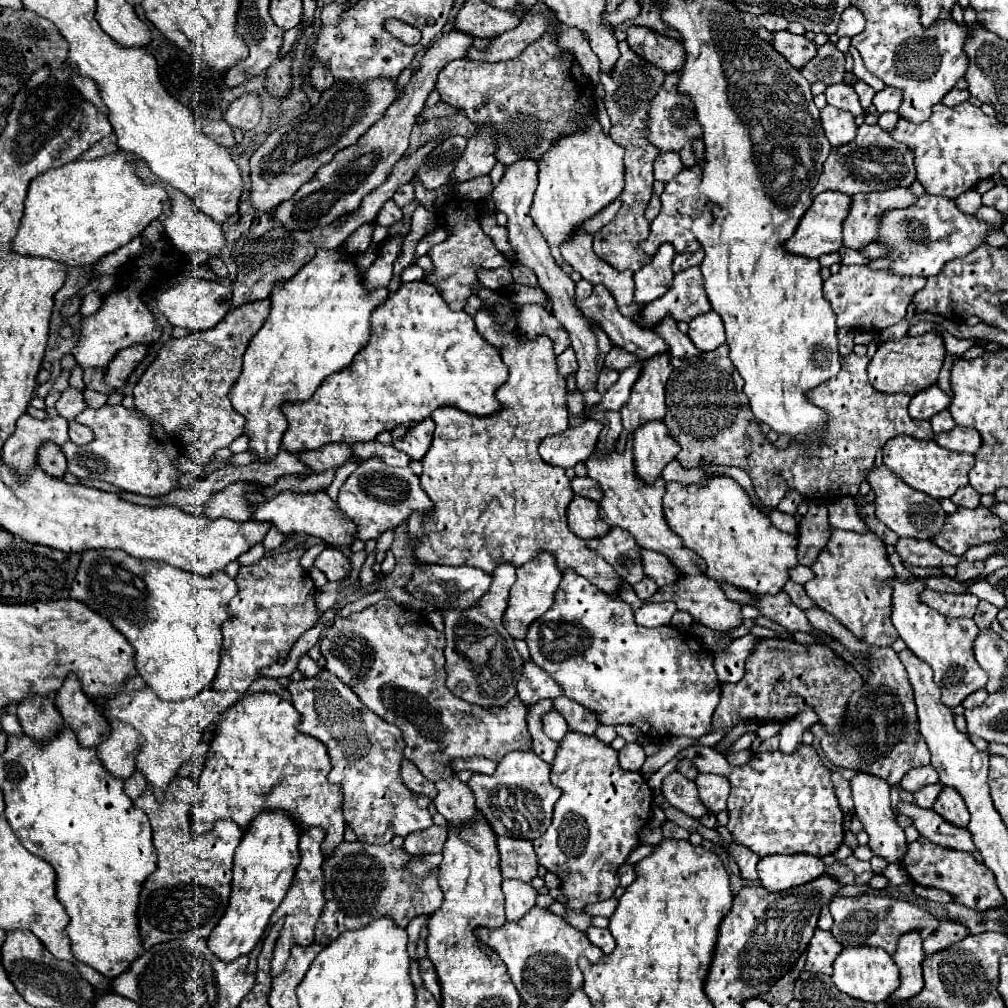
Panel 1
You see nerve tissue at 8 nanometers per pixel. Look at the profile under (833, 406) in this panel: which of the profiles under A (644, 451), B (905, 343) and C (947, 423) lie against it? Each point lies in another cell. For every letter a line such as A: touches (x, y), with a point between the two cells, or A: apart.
A: touches (672, 438)
B: touches (882, 391)
C: touches (931, 426)

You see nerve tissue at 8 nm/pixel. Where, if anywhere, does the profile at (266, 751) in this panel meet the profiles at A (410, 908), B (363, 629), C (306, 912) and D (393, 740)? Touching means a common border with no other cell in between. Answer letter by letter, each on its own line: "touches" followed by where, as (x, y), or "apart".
A: touches (334, 850)
B: apart
C: touches (322, 840)
D: touches (328, 757)

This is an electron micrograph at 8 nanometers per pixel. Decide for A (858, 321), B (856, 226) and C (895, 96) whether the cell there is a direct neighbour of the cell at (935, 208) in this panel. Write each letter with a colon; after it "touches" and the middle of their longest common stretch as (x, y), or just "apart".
A: touches (906, 275)
B: touches (888, 212)
C: apart

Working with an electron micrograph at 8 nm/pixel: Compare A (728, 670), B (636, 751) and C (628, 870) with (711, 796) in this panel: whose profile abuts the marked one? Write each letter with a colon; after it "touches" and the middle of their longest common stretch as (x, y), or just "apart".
A: apart
B: apart
C: apart

